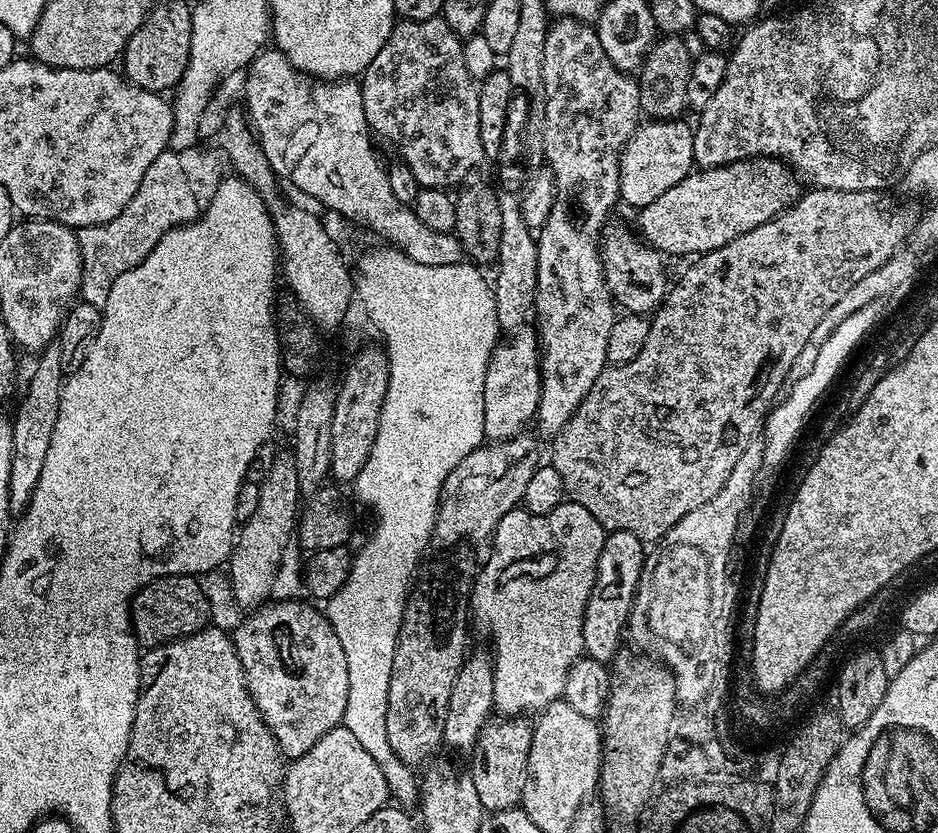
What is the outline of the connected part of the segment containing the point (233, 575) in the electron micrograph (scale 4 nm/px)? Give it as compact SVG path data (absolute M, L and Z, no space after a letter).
M291 459L274 466L272 464L268 468L265 480L259 485L258 506L239 529L226 565L226 573L228 572L229 578L232 579L232 596L244 610L255 609L273 595L272 587L276 584L276 575L280 572L284 551L292 540L292 531L295 528L297 531L298 528L296 503L302 499L298 470Z

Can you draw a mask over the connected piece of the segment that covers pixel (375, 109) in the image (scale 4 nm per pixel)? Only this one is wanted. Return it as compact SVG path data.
M440 16L429 20L401 19L393 24L386 46L378 50L374 62L370 62L368 69L363 72L360 89L369 129L379 139L381 136L396 147L402 164L413 172L420 188L455 189L469 179L467 176L480 163L485 163L482 133L478 127L480 94L470 70L466 70L461 37L450 30L448 23Z

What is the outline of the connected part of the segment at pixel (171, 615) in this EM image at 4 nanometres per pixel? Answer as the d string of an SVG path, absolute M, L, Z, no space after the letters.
M165 576L162 583L153 582L140 589L132 600L132 631L136 633L137 645L156 648L209 627L212 604L200 582L194 576Z

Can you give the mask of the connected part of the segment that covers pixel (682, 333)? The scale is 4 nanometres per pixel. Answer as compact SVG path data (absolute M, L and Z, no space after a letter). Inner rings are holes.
M812 188L805 191L781 216L775 216L772 221L726 242L726 246L718 250L695 257L689 263L692 265L681 274L680 281L677 284L675 281L669 287L664 303L651 317L649 337L638 356L625 364L604 367L590 394L582 398L570 422L551 441L550 463L554 470L558 470L558 474L562 474L567 499L578 506L586 506L586 510L590 510L590 514L594 514L594 518L598 518L598 522L608 532L629 532L645 542L659 541L679 520L690 514L690 510L698 510L702 502L710 502L710 498L714 498L714 494L718 494L718 490L726 486L726 478L730 478L730 470L734 470L738 458L742 458L742 450L746 450L746 446L750 446L750 442L757 439L758 433L763 429L768 413L781 395L780 387L785 387L790 366L801 353L802 346L809 341L814 326L822 321L846 290L861 281L866 274L877 270L897 252L905 243L903 240L913 235L917 219L917 213L912 213L910 209L895 208L888 194Z

